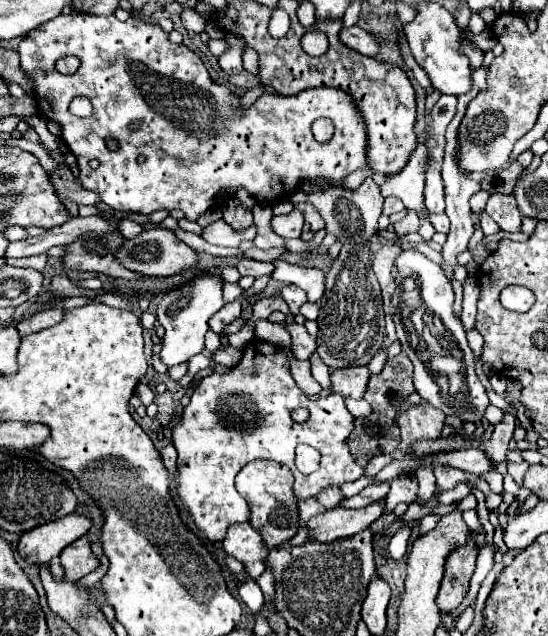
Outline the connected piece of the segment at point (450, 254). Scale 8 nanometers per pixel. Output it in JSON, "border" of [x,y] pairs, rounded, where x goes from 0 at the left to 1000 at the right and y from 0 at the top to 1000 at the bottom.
{"border":[[[863,135],[863,142],[859,142],[859,145],[834,151],[834,154],[838,154],[838,164],[834,164],[834,179],[830,179],[827,192],[819,195],[819,201],[816,201],[816,230],[812,230],[812,255],[808,255],[808,286],[812,286],[812,318],[816,318],[812,333],[816,333],[819,346],[823,346],[823,362],[819,362],[819,368],[816,368],[816,381],[808,384],[808,393],[805,393],[805,403],[808,403],[805,425],[812,428],[812,434],[816,434],[819,440],[827,440],[827,425],[838,418],[834,403],[838,403],[845,393],[852,393],[852,381],[856,381],[856,374],[859,374],[863,362],[867,362],[867,358],[863,358],[863,346],[859,346],[856,311],[859,311],[867,302],[874,302],[874,299],[878,299],[874,286],[856,283],[856,280],[852,280],[852,274],[849,274],[849,270],[838,264],[838,258],[834,258],[834,236],[838,236],[838,226],[834,226],[834,201],[838,201],[838,192],[841,192],[841,186],[845,186],[845,179],[849,179],[849,170],[852,170],[856,157],[859,157],[859,154],[867,154],[867,148],[870,148],[870,145],[874,145],[874,142]]]}

